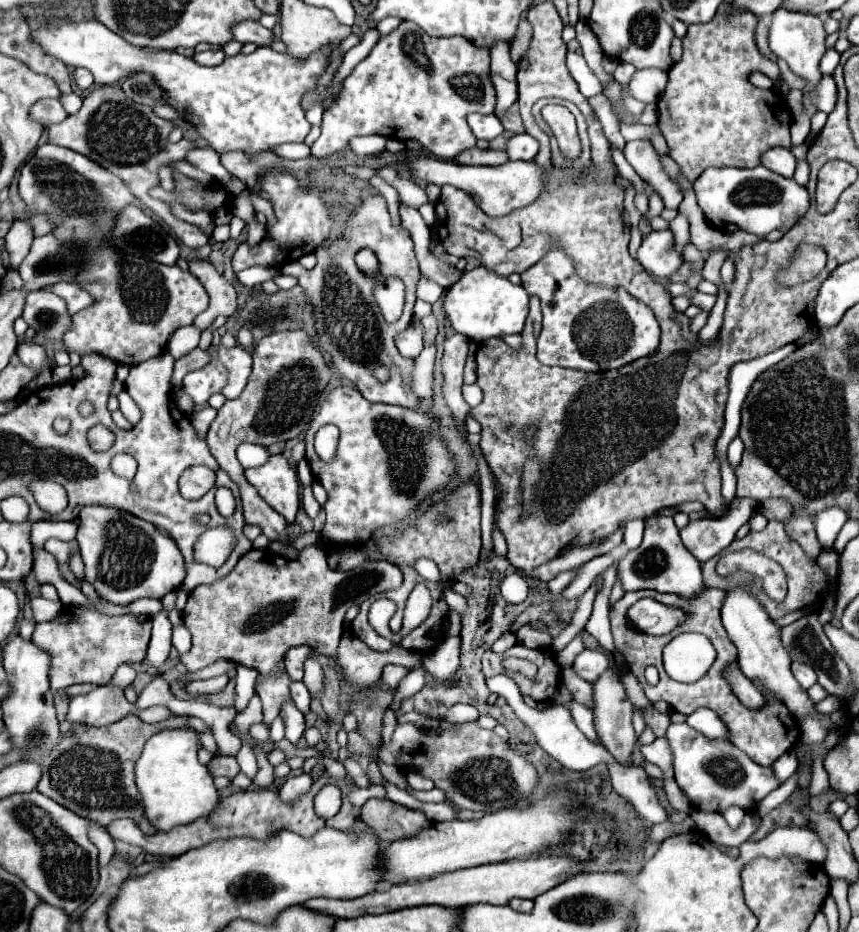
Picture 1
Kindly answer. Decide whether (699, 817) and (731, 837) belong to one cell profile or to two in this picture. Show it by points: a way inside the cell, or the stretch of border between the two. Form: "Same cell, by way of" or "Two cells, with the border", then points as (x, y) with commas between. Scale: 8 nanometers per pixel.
Same cell, by way of (716, 825)

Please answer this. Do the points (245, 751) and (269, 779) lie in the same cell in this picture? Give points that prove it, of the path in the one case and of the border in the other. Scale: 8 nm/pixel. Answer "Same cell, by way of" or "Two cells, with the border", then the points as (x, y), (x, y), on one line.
Two cells, with the border (250, 781), (251, 779), (254, 779), (254, 776), (256, 776), (256, 774), (258, 773), (257, 758), (252, 748)

